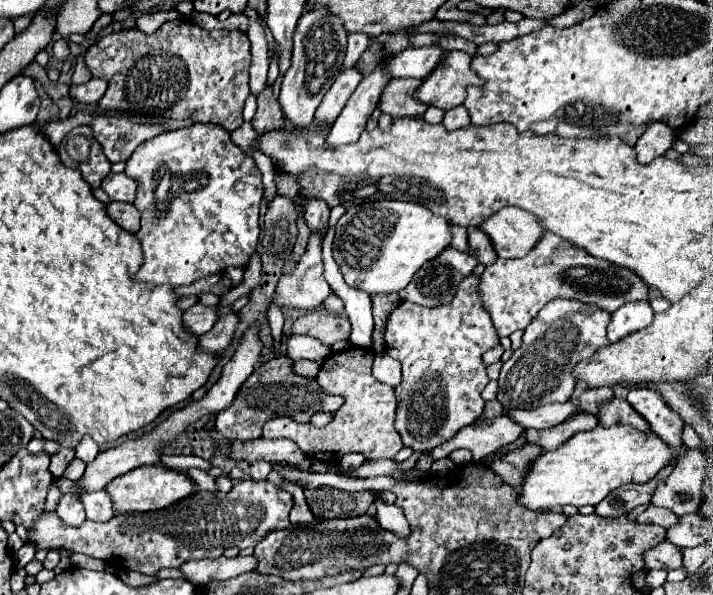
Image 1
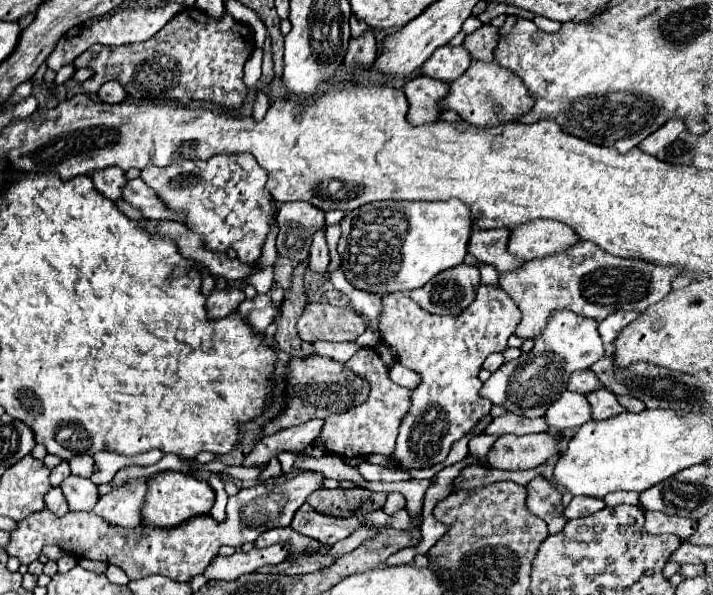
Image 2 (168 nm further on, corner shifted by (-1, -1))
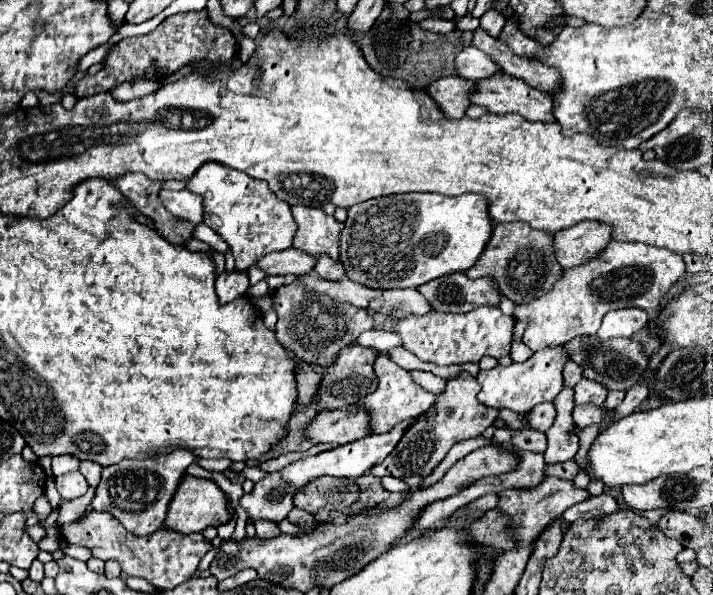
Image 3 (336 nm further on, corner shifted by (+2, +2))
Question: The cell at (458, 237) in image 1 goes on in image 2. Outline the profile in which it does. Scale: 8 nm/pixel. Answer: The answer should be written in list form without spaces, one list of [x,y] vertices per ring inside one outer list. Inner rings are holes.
[[[468,258],[468,260],[472,260],[472,264],[480,270],[480,278],[484,284],[496,284],[498,286],[498,272],[494,266],[480,266],[478,262],[474,262],[474,258]]]

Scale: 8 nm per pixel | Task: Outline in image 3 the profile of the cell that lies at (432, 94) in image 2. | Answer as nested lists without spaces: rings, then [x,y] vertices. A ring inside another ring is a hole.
[[[441,77],[433,81],[431,87],[427,87],[427,93],[437,101],[447,117],[461,119],[471,105],[469,87],[473,87],[473,81],[467,81],[463,77]]]

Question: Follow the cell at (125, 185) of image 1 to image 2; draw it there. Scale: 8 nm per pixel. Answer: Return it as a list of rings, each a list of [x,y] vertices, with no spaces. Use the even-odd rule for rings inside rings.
[[[134,178],[134,180],[128,180],[124,184],[124,194],[122,198],[132,204],[134,208],[138,208],[142,212],[142,216],[146,218],[158,218],[158,220],[178,220],[182,222],[184,220],[184,214],[176,214],[176,212],[170,212],[168,208],[164,208],[164,204],[158,200],[158,196],[154,194],[154,190],[144,184],[142,178]]]

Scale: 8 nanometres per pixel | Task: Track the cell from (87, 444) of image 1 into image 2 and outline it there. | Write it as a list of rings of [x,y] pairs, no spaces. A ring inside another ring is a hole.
[[[80,454],[76,458],[70,460],[70,468],[72,468],[72,474],[78,474],[78,476],[92,476],[92,468],[94,468],[94,460],[90,454]]]

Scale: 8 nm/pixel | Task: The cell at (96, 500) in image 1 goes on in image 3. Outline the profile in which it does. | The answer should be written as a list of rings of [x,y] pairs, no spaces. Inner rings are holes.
[[[179,449],[167,455],[155,455],[143,461],[125,459],[101,471],[101,483],[95,489],[95,497],[91,505],[95,511],[111,513],[133,535],[139,535],[139,537],[151,535],[153,531],[165,529],[169,499],[173,499],[173,491],[177,489],[177,483],[181,483],[181,475],[185,475],[187,467],[193,463],[207,467],[213,473],[225,471],[231,465],[229,459],[201,459],[193,455],[189,449]]]

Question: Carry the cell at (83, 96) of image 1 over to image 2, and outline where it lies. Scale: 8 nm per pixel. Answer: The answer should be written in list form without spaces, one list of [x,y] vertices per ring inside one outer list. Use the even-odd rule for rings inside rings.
[[[106,82],[100,90],[98,90],[98,98],[106,104],[118,104],[126,98],[124,88],[118,82]]]

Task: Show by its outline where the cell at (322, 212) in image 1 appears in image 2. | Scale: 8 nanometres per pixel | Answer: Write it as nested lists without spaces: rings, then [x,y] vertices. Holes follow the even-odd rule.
[[[324,228],[316,230],[316,234],[312,236],[312,246],[310,246],[310,258],[308,258],[308,268],[312,268],[314,272],[324,272],[330,256],[328,256],[328,248],[326,248],[326,236],[324,236]]]

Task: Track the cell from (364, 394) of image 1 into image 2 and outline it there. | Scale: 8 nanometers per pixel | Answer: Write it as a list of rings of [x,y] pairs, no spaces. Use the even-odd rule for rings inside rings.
[[[360,348],[344,364],[344,370],[352,370],[354,374],[364,378],[370,384],[370,396],[364,404],[356,406],[354,412],[328,416],[324,420],[324,426],[314,446],[320,448],[324,454],[334,454],[340,458],[358,458],[358,456],[368,456],[368,454],[392,454],[392,452],[380,452],[380,450],[392,450],[396,446],[400,420],[410,406],[410,390],[394,384],[388,378],[388,366],[382,362],[380,354],[374,348]]]

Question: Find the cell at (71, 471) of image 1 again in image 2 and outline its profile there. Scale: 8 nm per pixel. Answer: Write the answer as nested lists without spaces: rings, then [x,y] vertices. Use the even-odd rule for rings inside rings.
[[[72,474],[62,482],[60,488],[72,512],[92,512],[98,502],[98,486],[90,478]]]

